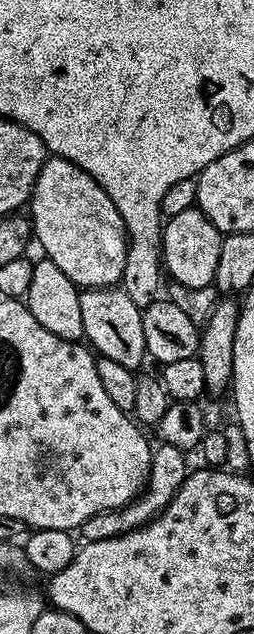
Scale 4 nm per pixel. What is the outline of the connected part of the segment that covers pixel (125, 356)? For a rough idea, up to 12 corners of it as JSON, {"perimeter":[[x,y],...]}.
{"perimeter":[[121,287],[80,292],[82,335],[98,357],[141,370],[142,312]]}

